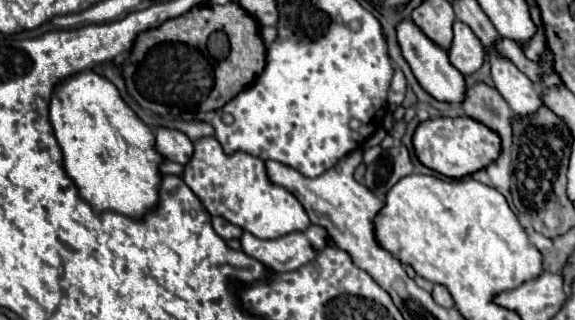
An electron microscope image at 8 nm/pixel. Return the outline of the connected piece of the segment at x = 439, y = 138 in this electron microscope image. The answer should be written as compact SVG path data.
M436 117L422 121L414 135L412 145L418 161L428 169L434 169L446 177L460 179L474 171L484 169L500 155L500 137L490 131L486 125L470 119L470 117Z

